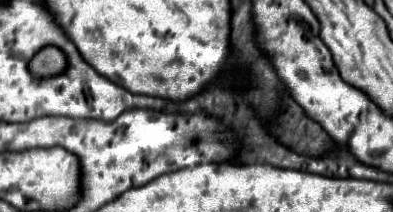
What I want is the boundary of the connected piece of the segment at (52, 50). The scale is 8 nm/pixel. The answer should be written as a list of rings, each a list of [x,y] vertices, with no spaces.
[[[44,47],[30,61],[30,71],[38,77],[54,77],[66,69],[66,55],[58,47]]]

